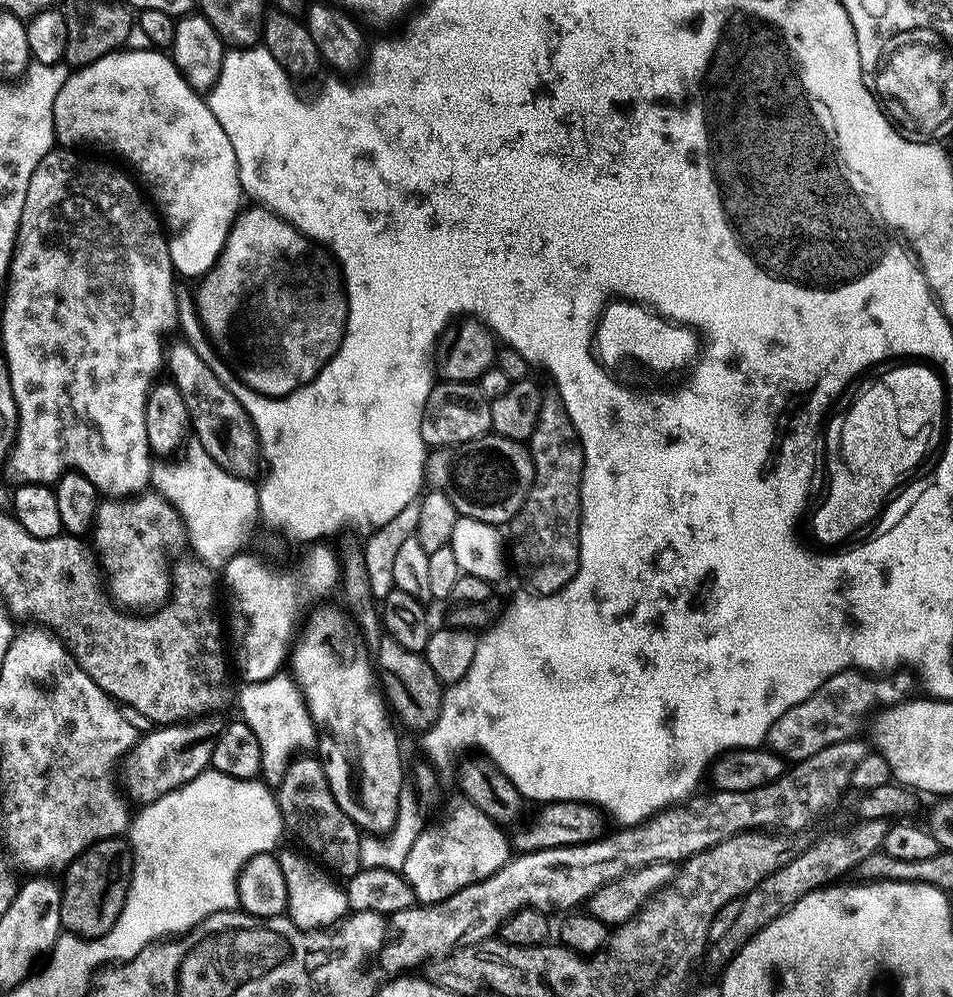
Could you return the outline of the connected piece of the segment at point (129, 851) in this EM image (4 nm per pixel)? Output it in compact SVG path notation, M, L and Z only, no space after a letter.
M113 838L98 842L84 849L63 869L64 880L62 879L60 894L62 898L60 923L63 931L92 940L96 936L106 934L106 930L114 926L126 902L128 887L132 885L134 848L133 845L131 848L126 841L124 838Z

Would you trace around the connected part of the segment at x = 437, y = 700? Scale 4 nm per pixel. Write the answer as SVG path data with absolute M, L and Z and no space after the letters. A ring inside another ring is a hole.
M384 634L381 635L380 645L374 650L374 664L378 669L379 683L380 680L384 683L383 695L395 719L397 721L400 719L408 728L420 728L419 730L431 728L438 718L440 704L445 698L445 693L442 691L440 679L434 674L434 670L430 670L423 655L406 650L402 642L394 642L392 636Z

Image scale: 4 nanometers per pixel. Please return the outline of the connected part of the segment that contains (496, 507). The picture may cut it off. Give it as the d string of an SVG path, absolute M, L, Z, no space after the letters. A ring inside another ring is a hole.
M489 434L455 450L436 450L427 457L426 476L452 497L460 516L497 526L507 525L520 512L534 482L531 451L521 441Z

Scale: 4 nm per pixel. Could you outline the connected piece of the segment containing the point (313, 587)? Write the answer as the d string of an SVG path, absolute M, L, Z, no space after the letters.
M324 542L313 543L309 547L312 549L289 568L275 568L249 554L235 556L226 562L222 570L222 584L228 587L232 595L232 636L236 639L234 664L240 667L244 684L262 682L277 675L283 669L280 668L283 664L285 667L294 641L306 617L313 611L311 608L315 604L323 605L323 600L335 588L337 591L342 580L342 560L326 545Z

